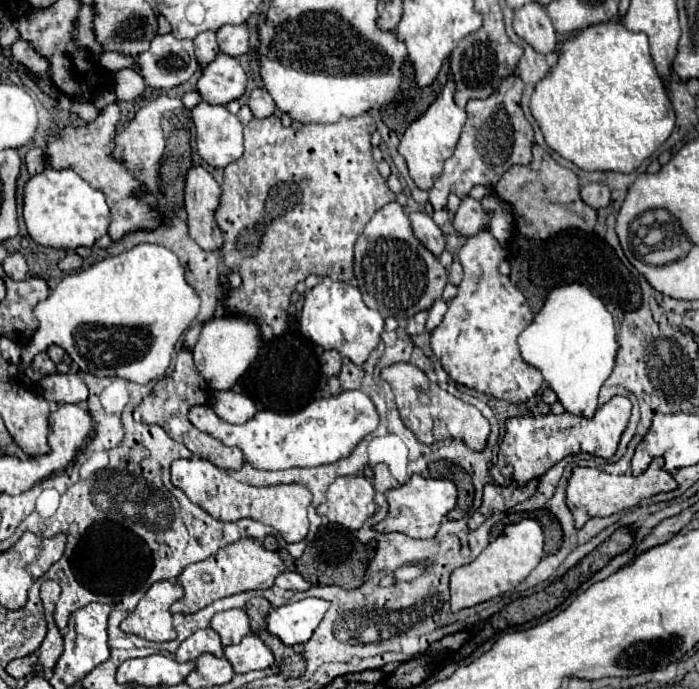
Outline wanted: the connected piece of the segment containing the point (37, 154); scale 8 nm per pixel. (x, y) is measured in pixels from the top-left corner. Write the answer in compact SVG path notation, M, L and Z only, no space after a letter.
M31 147L25 155L25 167L31 175L37 175L41 173L45 167L47 167L47 161L45 161L45 151L39 149L39 147Z

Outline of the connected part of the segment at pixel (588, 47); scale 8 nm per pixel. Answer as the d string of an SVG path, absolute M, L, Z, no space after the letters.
M619 21L589 25L585 31L563 43L557 67L535 87L531 113L547 145L585 171L633 173L661 143L667 141L675 127L675 111L663 81L653 67L647 35L633 33Z

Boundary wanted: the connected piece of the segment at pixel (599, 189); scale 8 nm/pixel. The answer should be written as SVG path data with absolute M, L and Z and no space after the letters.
M587 183L581 187L581 199L587 205L591 205L593 209L609 207L611 205L611 191L609 191L609 187L605 187L601 183Z

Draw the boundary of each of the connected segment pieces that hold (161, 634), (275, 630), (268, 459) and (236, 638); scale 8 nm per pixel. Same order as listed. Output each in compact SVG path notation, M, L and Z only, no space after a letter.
M157 581L149 587L143 599L137 603L135 611L121 621L125 633L149 641L173 641L175 627L171 605L183 597L183 587L171 581Z
M303 599L271 609L265 619L267 631L277 635L285 645L301 645L311 639L329 605L325 599Z
M351 389L333 397L315 399L309 403L309 407L303 407L293 415L259 411L243 425L221 421L209 405L193 405L189 409L189 421L199 431L219 439L223 445L239 447L245 455L245 461L255 469L279 471L291 467L319 467L349 457L357 443L377 429L379 415L373 401L363 391Z
M227 609L227 611L217 613L211 619L211 629L219 633L223 645L239 643L247 633L251 633L249 617L243 609Z

